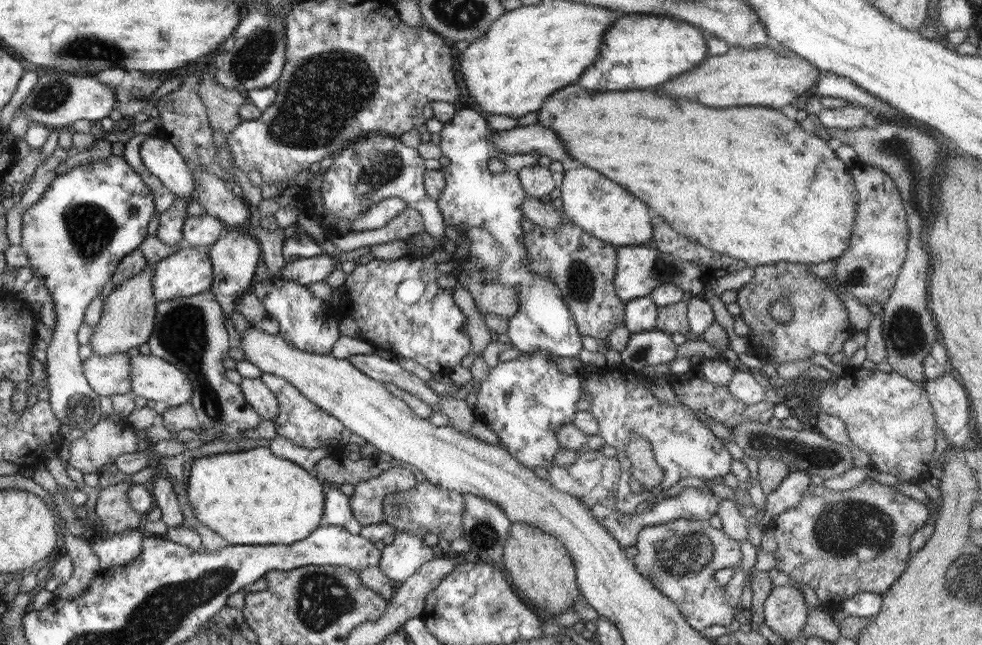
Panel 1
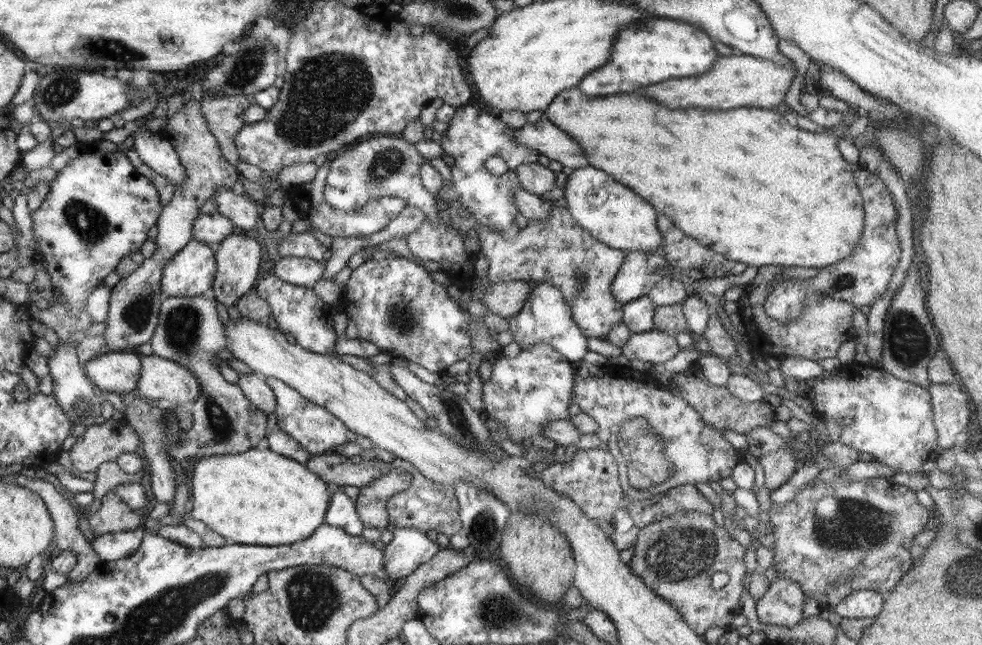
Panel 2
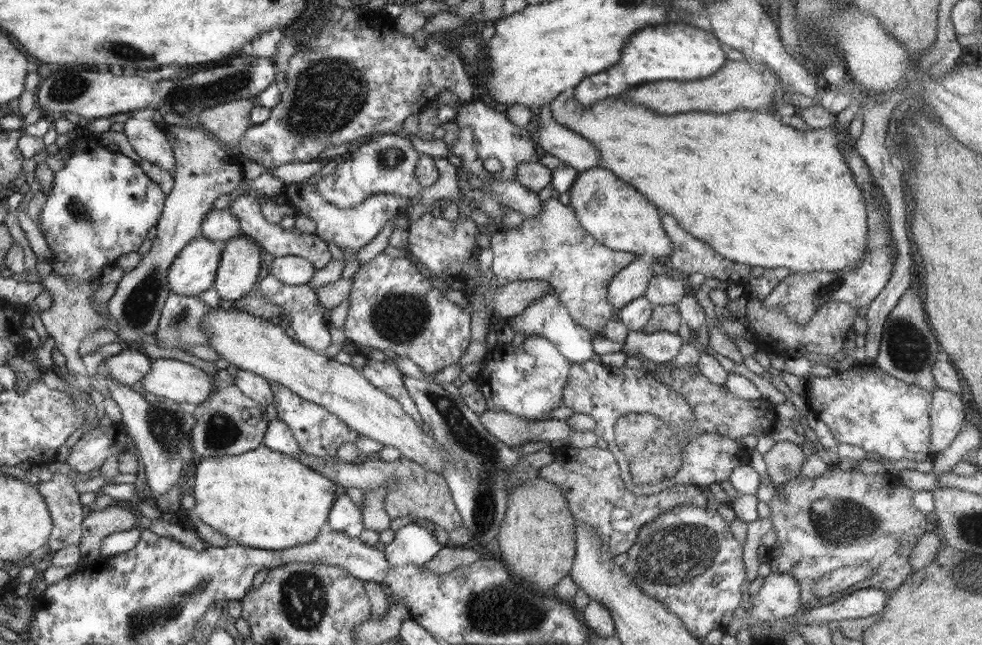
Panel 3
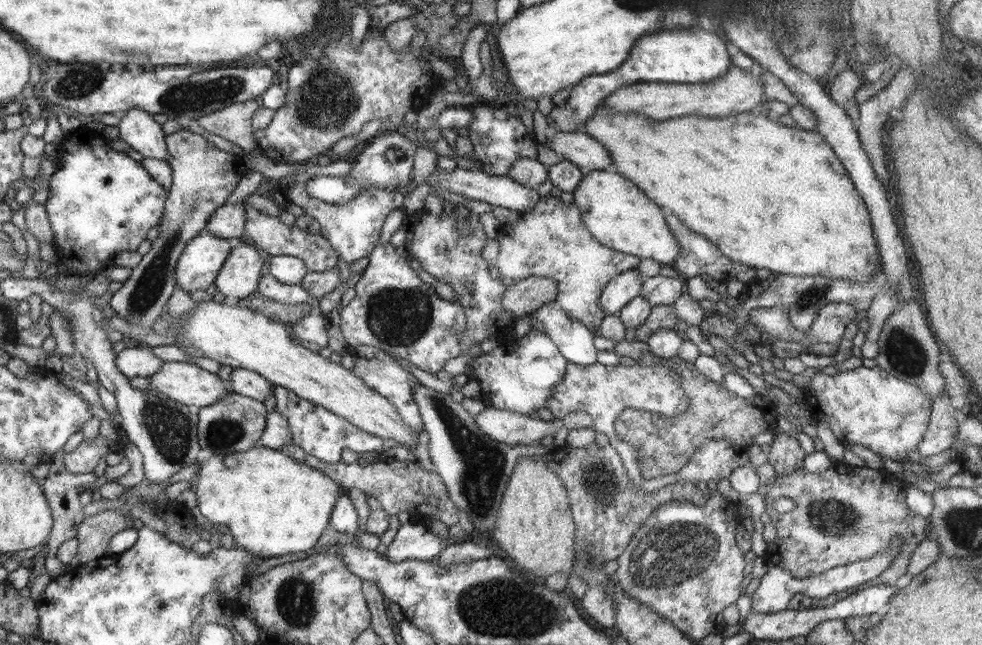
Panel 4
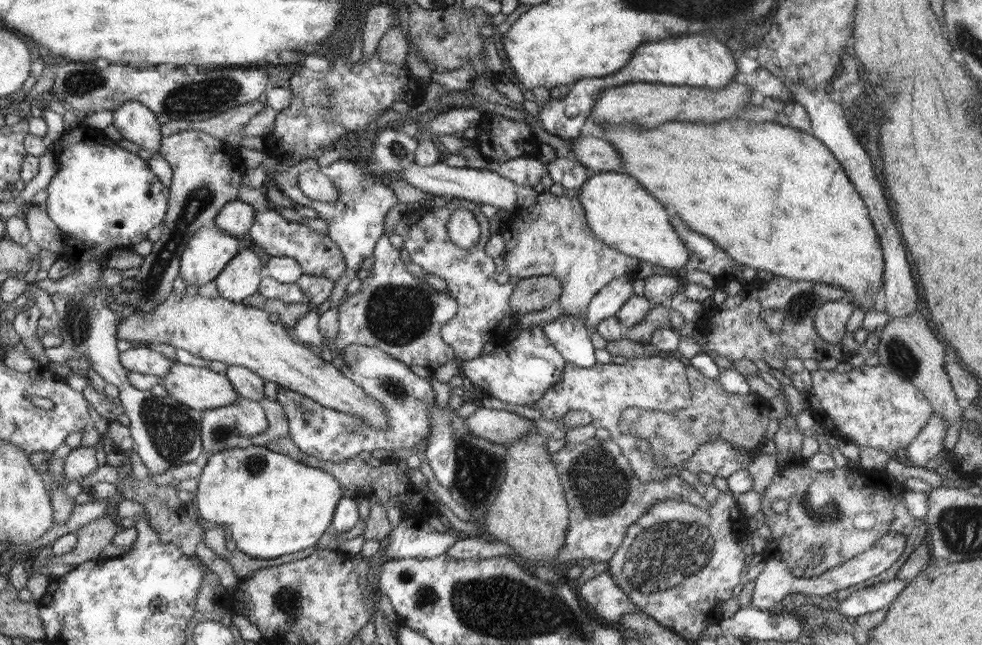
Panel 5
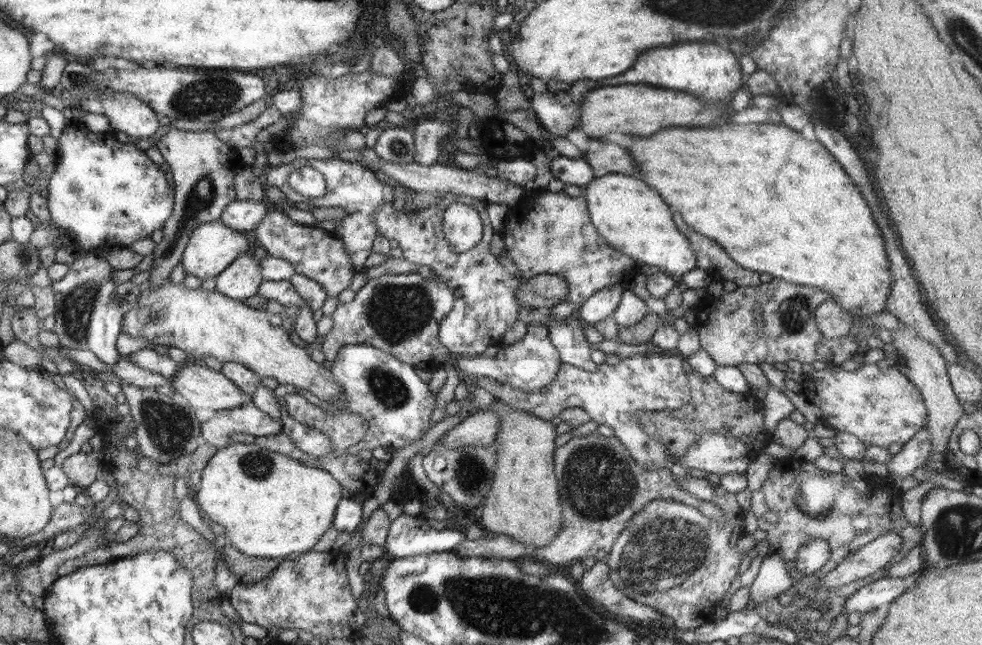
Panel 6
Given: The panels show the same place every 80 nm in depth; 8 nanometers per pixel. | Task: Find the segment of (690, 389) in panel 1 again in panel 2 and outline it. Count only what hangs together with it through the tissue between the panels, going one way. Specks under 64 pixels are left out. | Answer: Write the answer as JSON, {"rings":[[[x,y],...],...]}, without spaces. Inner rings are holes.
{"rings":[[[698,361],[690,364],[688,370],[684,370],[682,374],[677,374],[675,378],[668,380],[664,386],[672,394],[683,398],[692,408],[695,408],[701,414],[704,423],[718,430],[728,428],[738,434],[745,434],[759,426],[769,427],[772,421],[776,420],[774,407],[766,401],[746,402],[735,397],[726,387],[708,382],[704,378]]]}

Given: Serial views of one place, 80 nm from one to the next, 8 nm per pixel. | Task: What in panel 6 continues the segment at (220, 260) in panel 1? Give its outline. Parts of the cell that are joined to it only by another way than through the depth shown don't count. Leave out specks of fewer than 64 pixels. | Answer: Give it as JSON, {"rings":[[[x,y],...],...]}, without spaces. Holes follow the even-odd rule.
{"rings":[[[250,255],[242,256],[216,277],[215,290],[244,302],[245,298],[258,294],[263,279],[259,262]]]}

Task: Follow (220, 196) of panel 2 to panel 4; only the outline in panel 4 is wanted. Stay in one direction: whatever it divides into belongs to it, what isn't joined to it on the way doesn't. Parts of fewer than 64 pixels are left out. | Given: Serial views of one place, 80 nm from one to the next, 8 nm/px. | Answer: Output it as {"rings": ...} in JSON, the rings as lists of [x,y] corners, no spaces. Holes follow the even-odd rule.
{"rings":[[[243,204],[243,206],[244,211],[246,211],[245,236],[251,238],[254,246],[258,247],[258,249],[266,251],[272,257],[300,258],[305,262],[309,272],[326,272],[338,267],[337,262],[340,256],[338,256],[337,250],[333,248],[333,244],[326,240],[325,237],[318,234],[308,234],[308,232],[300,230],[296,225],[283,224],[280,217],[261,213],[252,204]]]}

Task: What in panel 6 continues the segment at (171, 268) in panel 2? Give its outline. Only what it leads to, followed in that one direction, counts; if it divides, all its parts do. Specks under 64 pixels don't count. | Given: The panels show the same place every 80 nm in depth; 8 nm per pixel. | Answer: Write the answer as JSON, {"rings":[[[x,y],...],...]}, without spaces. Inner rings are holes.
{"rings":[[[221,220],[202,224],[190,236],[189,245],[185,249],[184,258],[181,260],[185,274],[192,274],[200,280],[212,278],[224,272],[236,259],[240,259],[240,254],[248,250],[248,240],[244,234],[230,229],[222,224]]]}

